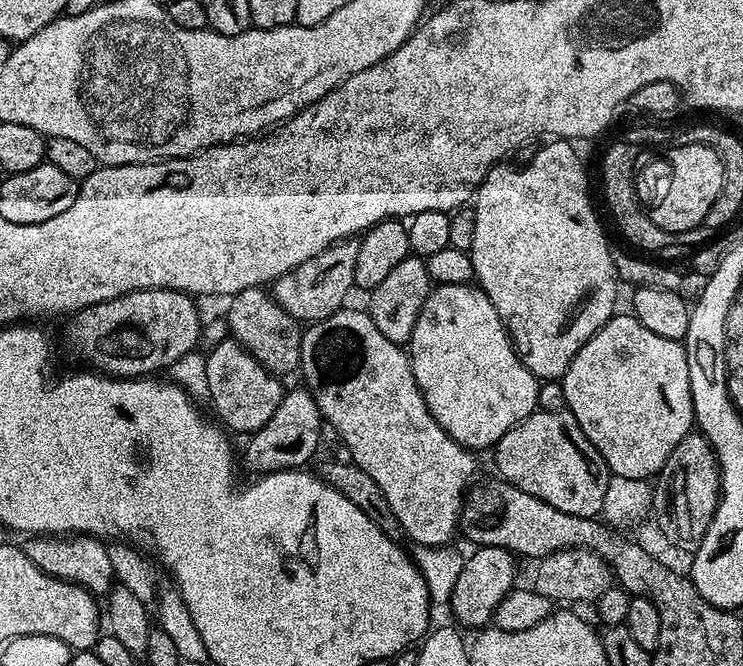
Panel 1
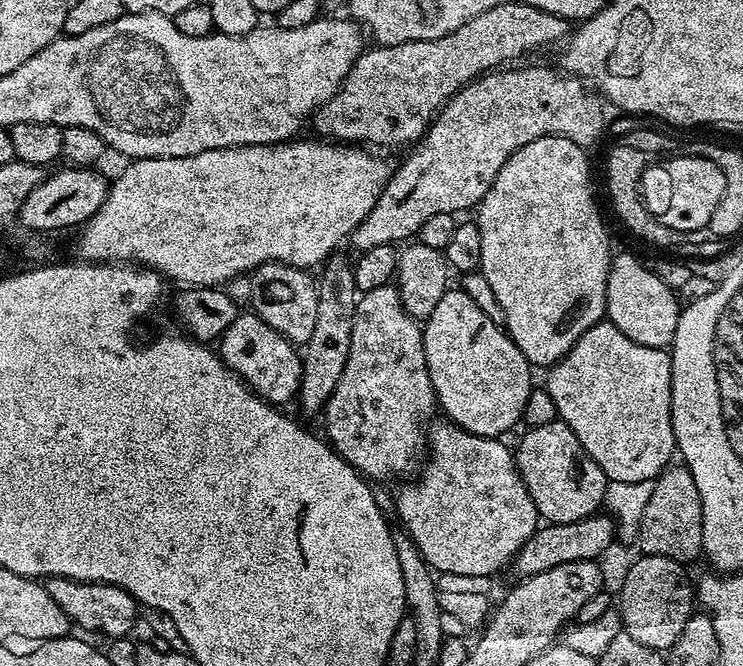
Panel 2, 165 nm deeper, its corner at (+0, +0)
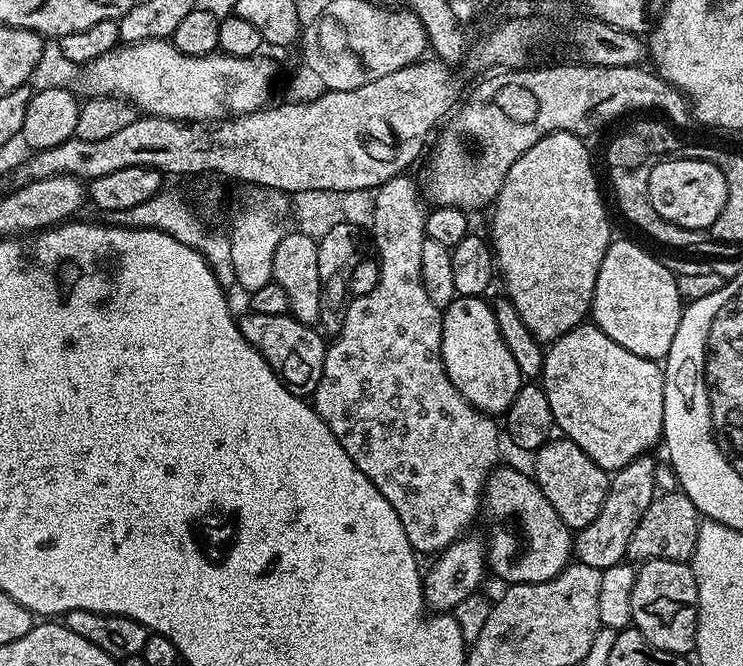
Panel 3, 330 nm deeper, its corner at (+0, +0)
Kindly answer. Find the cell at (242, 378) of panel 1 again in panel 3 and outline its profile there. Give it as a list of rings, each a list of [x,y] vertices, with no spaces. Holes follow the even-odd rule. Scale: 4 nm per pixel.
[[[252,311],[244,317],[241,315],[238,323],[242,338],[246,338],[246,342],[250,342],[250,346],[254,346],[258,354],[262,354],[262,358],[266,358],[270,370],[278,374],[286,390],[290,390],[295,396],[305,398],[315,393],[324,369],[326,340],[323,340],[325,337],[313,325],[298,322],[290,314],[279,316],[278,314],[258,314]]]

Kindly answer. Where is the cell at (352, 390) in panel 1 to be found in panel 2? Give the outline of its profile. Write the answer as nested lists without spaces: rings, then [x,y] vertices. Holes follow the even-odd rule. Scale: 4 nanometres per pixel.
[[[433,419],[426,428],[426,448],[428,451],[427,456],[429,456],[428,465],[425,466],[424,473],[420,476],[420,484],[404,484],[401,486],[400,493],[396,496],[396,512],[400,515],[401,522],[404,523],[401,524],[403,531],[407,532],[409,538],[416,543],[418,550],[421,552],[421,557],[432,570],[435,570],[437,573],[495,577],[497,575],[496,572],[502,571],[504,567],[507,569],[513,563],[516,552],[538,529],[536,507],[516,469],[516,457],[513,449],[511,447],[507,448],[503,444],[505,442],[503,439],[470,434],[447,419],[439,419]]]

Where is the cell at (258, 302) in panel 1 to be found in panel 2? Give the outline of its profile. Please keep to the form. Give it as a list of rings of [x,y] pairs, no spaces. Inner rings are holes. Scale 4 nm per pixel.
[[[259,264],[253,268],[250,277],[250,308],[266,322],[266,326],[274,326],[278,334],[282,334],[289,342],[303,346],[314,331],[314,321],[318,318],[317,281],[311,271],[295,268],[289,264]]]

